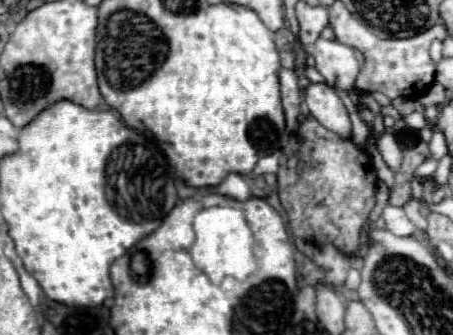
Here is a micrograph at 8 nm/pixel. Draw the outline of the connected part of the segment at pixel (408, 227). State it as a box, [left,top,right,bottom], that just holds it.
[383,205,415,237]

